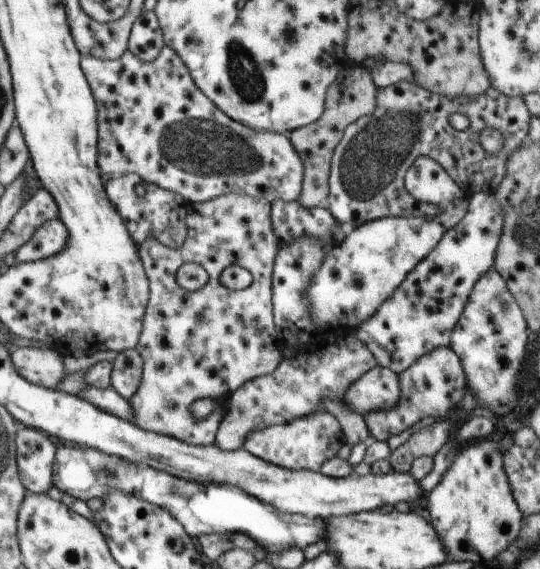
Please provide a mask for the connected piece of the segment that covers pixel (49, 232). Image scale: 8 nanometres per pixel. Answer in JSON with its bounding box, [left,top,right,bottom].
[16,219,70,263]

